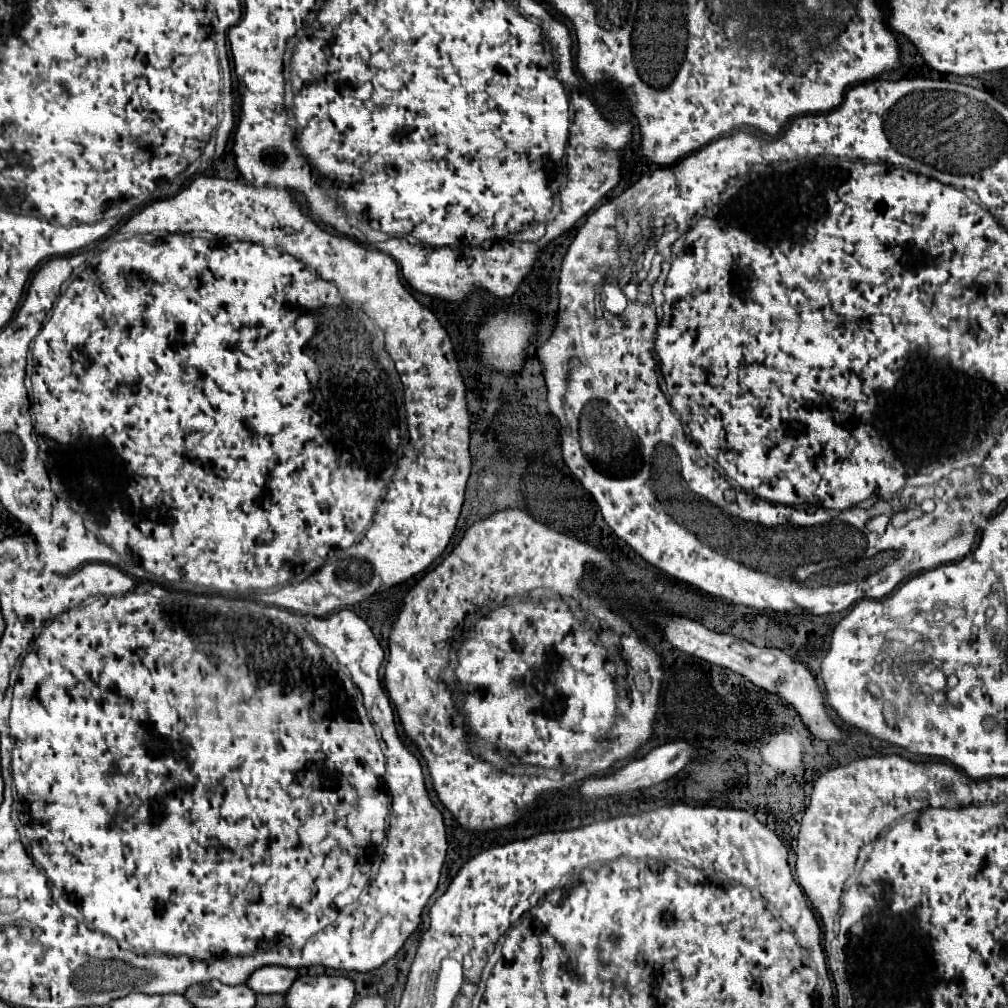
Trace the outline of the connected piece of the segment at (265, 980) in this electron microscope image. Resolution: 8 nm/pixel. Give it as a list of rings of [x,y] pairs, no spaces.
[[[264,966],[256,970],[246,986],[250,986],[256,994],[286,994],[298,978],[298,970],[292,968],[278,968],[278,966]]]

